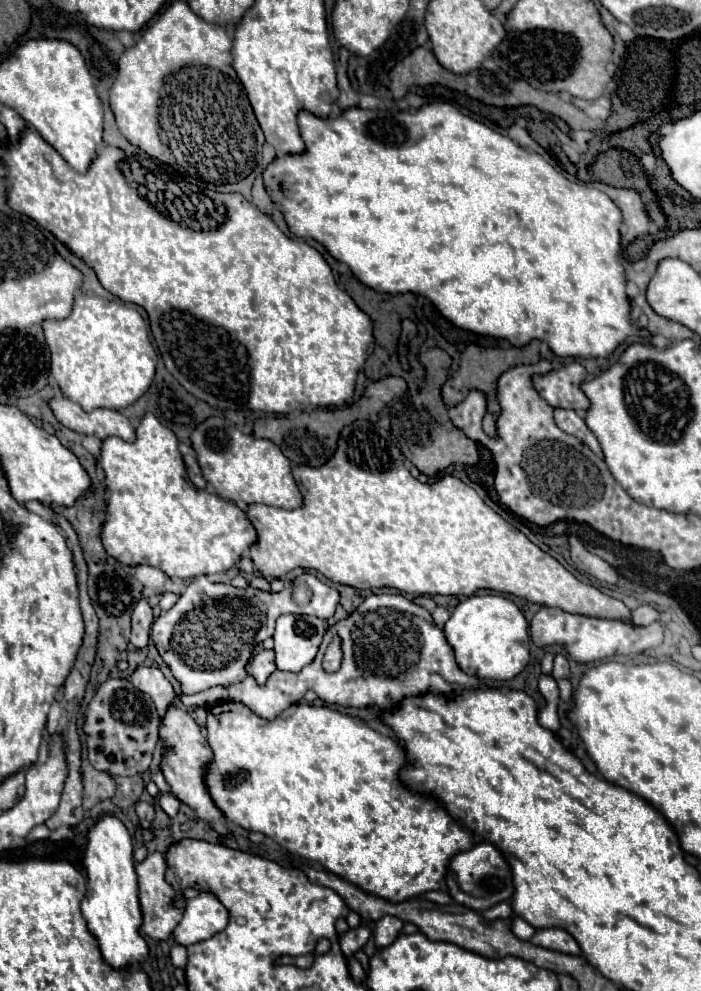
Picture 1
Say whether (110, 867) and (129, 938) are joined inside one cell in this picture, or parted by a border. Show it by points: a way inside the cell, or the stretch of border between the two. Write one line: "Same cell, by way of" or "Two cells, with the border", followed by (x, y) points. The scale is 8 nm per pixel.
Same cell, by way of (115, 903)

